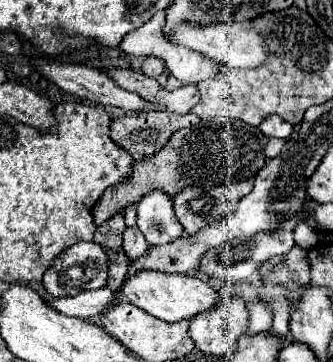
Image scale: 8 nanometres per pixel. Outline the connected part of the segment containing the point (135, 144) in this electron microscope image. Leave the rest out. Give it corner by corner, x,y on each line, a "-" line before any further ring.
163,109
135,111
113,119
109,135
111,141
133,155
133,159
145,159
159,151
173,131
183,127
191,127
191,113
179,115

